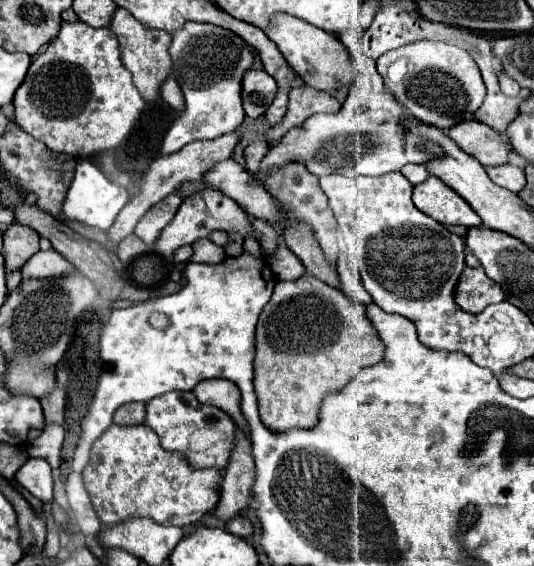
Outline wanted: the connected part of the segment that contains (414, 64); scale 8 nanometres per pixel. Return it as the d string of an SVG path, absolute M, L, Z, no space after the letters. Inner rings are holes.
M418 41L384 53L376 63L378 73L384 77L384 87L422 123L434 125L442 131L448 131L460 123L466 115L472 115L484 101L486 87L480 77L478 65L474 59L460 47L454 47L444 41ZM398 59L408 59L408 71L400 83L388 79L388 67Z

